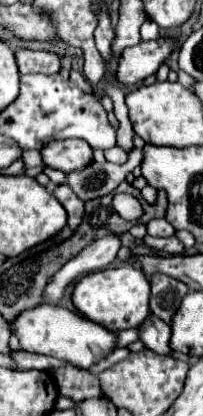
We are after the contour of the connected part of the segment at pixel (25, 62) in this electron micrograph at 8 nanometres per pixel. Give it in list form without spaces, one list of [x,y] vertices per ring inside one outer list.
[[[20,49],[16,53],[16,63],[22,75],[28,75],[28,73],[50,75],[60,69],[60,57],[56,57],[54,53],[46,53],[46,51]]]

